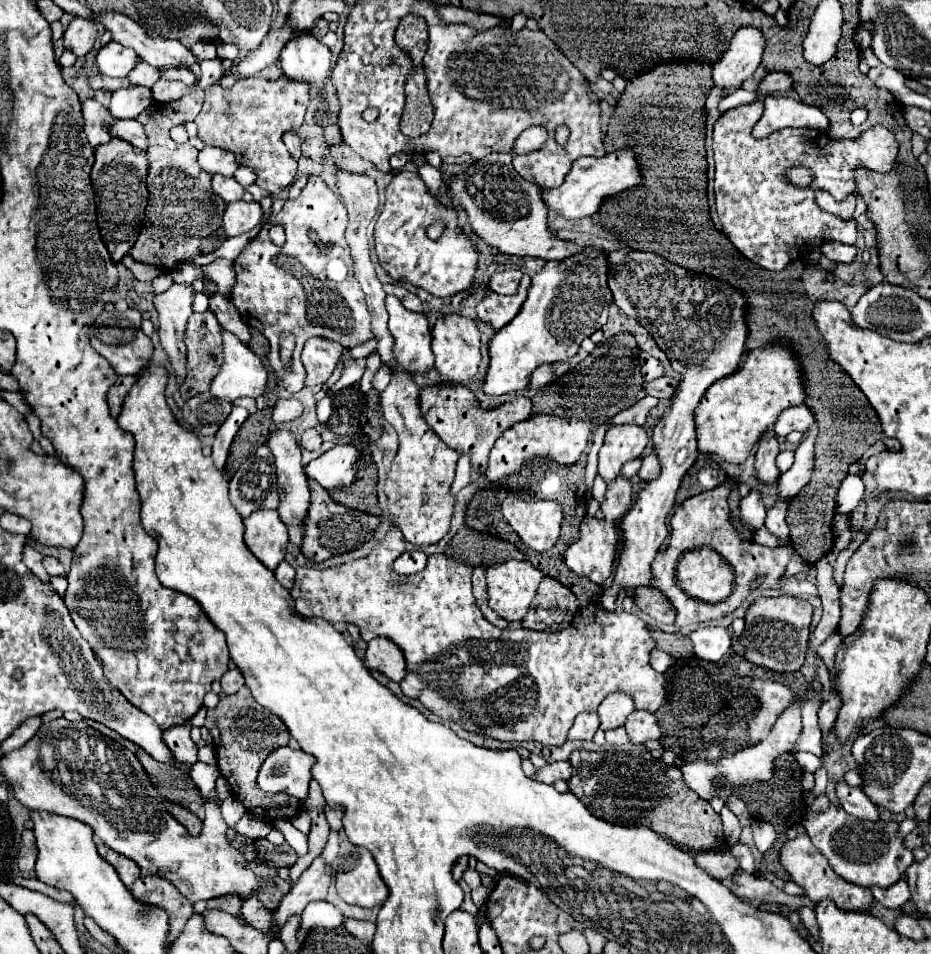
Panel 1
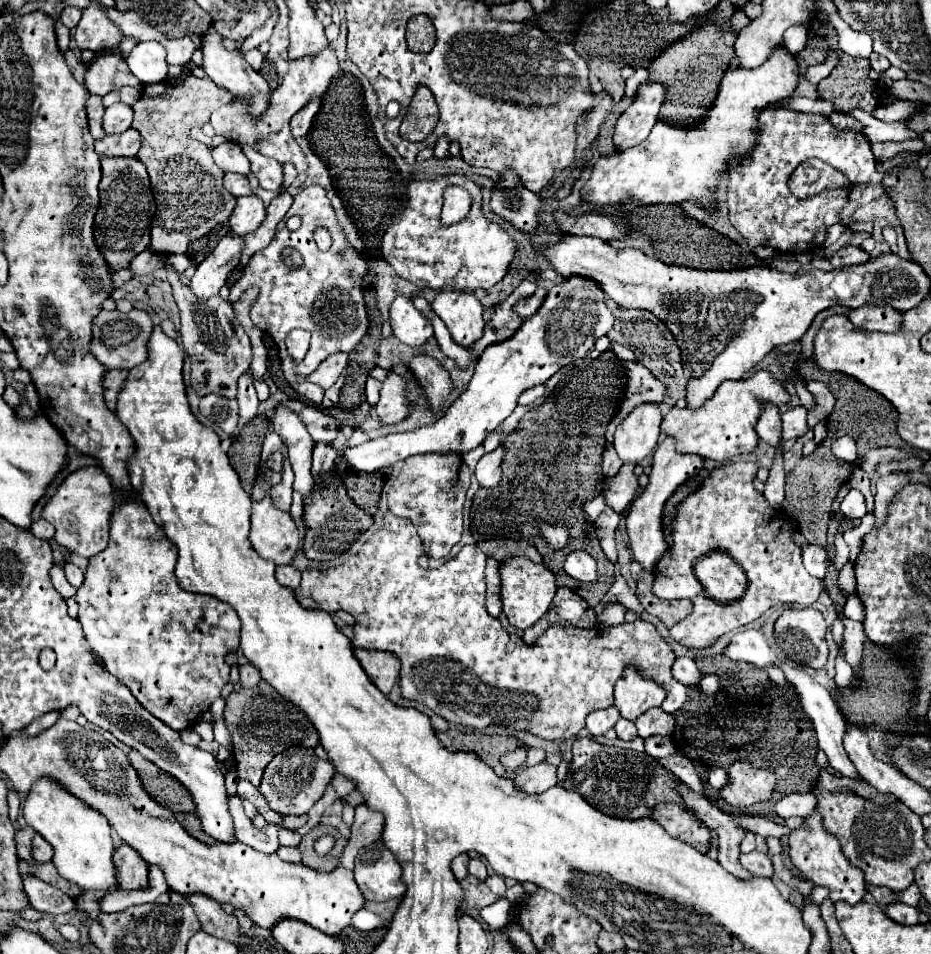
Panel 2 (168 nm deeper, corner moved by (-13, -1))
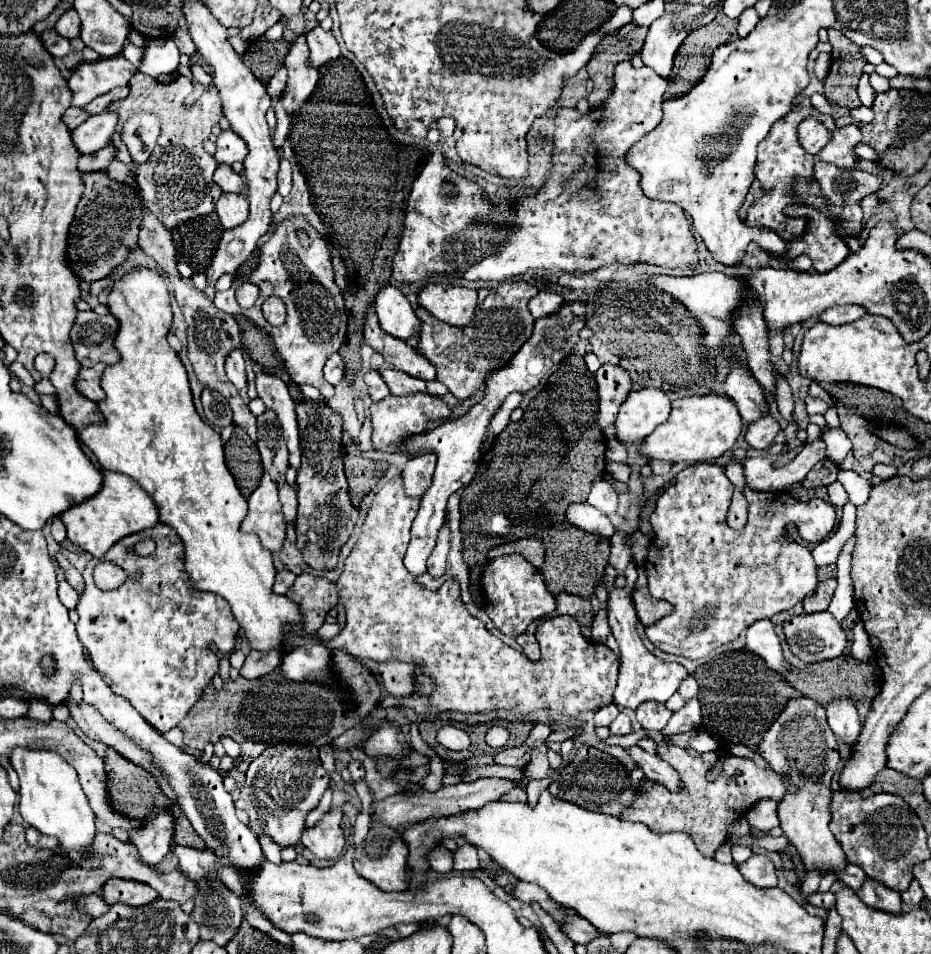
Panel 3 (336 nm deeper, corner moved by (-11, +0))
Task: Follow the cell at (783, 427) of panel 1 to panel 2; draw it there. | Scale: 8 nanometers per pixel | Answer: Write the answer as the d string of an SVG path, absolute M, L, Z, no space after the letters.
M803 407L789 409L781 415L783 421L783 439L799 439L807 431L807 411Z

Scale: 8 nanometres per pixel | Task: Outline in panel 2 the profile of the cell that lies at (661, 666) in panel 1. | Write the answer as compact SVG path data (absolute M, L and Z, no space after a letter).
M679 657L679 659L675 659L671 671L673 671L673 677L675 677L679 683L687 685L687 687L697 685L697 683L701 681L701 677L703 677L701 671L697 669L695 661L689 659L689 657Z

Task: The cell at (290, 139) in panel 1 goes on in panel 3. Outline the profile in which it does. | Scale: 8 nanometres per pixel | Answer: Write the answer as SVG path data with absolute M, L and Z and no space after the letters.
M295 38L289 54L285 56L285 64L289 68L289 80L281 102L289 116L293 116L307 102L307 98L313 94L317 86L319 72L307 66L307 56L309 56L307 50L309 48L305 44L305 38Z

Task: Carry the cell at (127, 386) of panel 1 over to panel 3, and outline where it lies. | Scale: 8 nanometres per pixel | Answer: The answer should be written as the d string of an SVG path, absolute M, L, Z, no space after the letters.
M97 364L93 368L81 370L81 380L79 380L77 388L81 390L81 394L85 394L93 402L101 402L105 398L105 392L101 388L101 376L103 376L105 368L107 368L107 364Z

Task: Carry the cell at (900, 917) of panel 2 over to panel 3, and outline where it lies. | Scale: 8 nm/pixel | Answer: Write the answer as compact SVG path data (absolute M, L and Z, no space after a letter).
M867 880L863 890L857 892L857 896L875 910L883 910L883 912L889 912L889 914L901 914L903 912L899 892L885 888L875 880Z

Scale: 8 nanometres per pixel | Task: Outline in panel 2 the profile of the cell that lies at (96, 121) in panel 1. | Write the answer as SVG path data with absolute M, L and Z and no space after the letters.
M91 95L85 103L85 111L87 111L87 121L89 121L89 131L93 135L93 139L103 139L103 127L101 127L101 117L105 113L105 107L101 105L101 97Z

